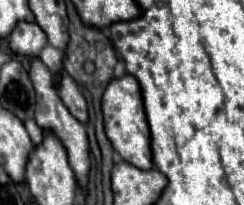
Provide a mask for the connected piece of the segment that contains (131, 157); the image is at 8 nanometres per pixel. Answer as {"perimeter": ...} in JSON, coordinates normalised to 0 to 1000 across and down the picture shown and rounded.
{"perimeter":[[[541,361],[500,380],[467,380],[426,468],[418,468],[418,556],[426,556],[426,634],[443,683],[459,693],[467,732],[541,810],[574,829],[615,829],[623,800],[623,732],[615,732],[615,624],[582,507],[582,439],[566,390]]]}

